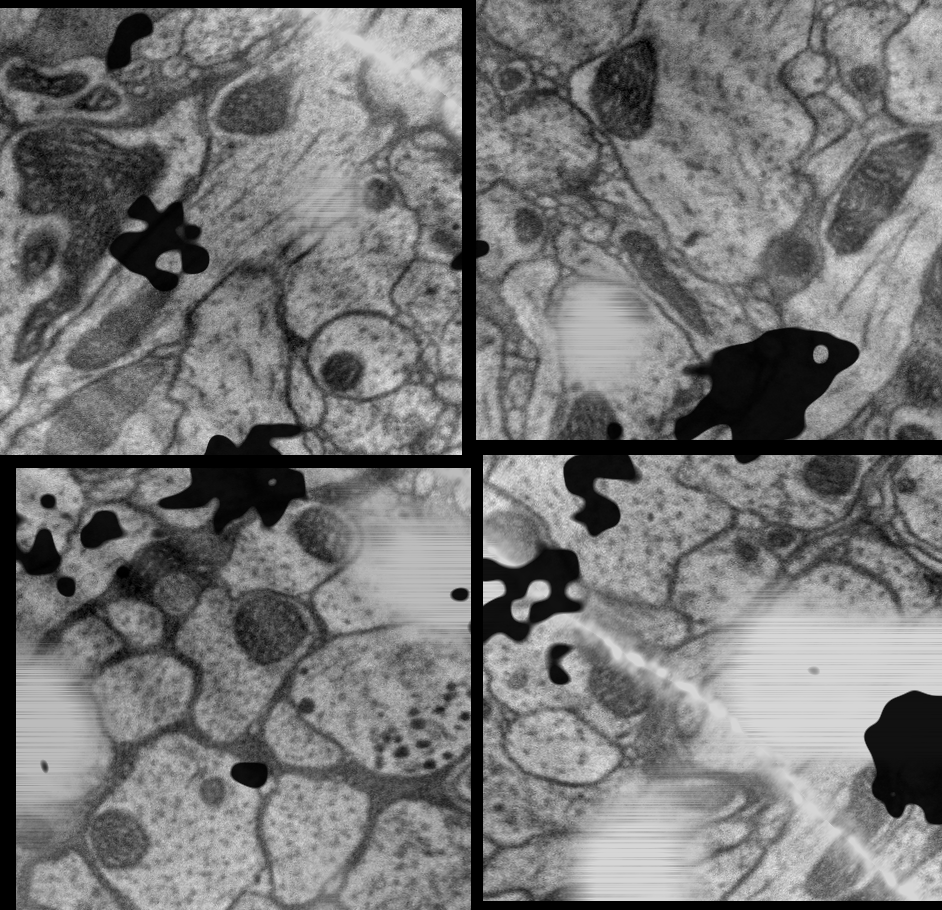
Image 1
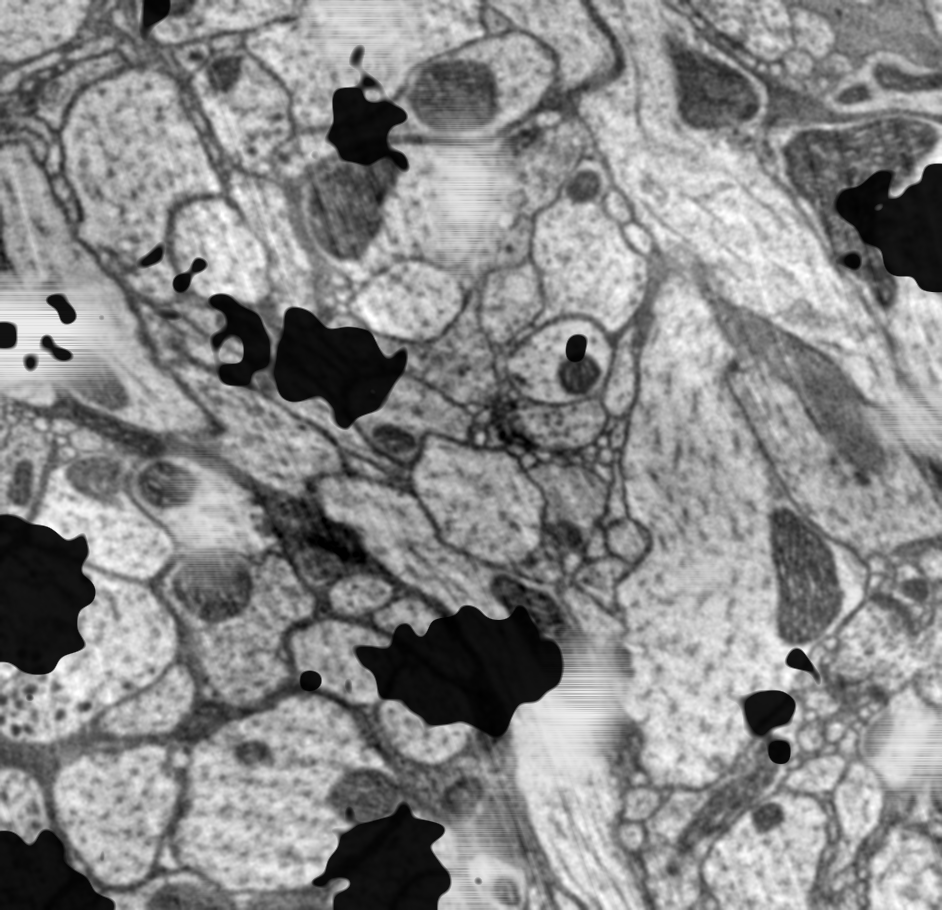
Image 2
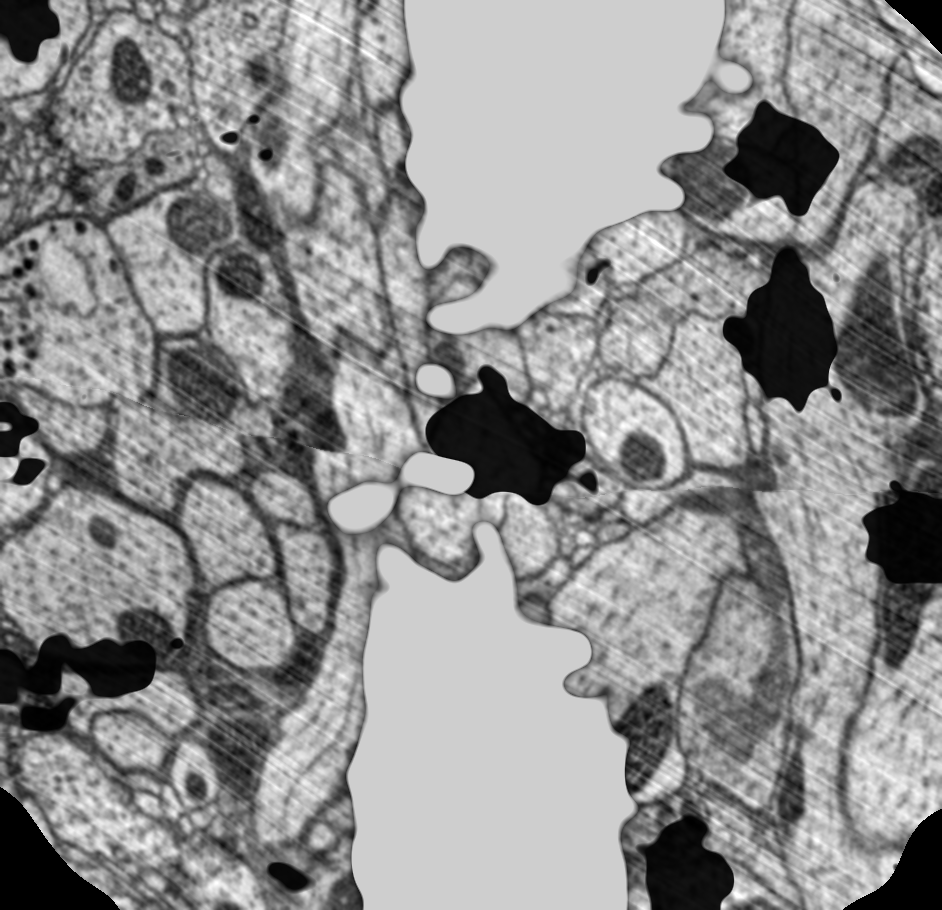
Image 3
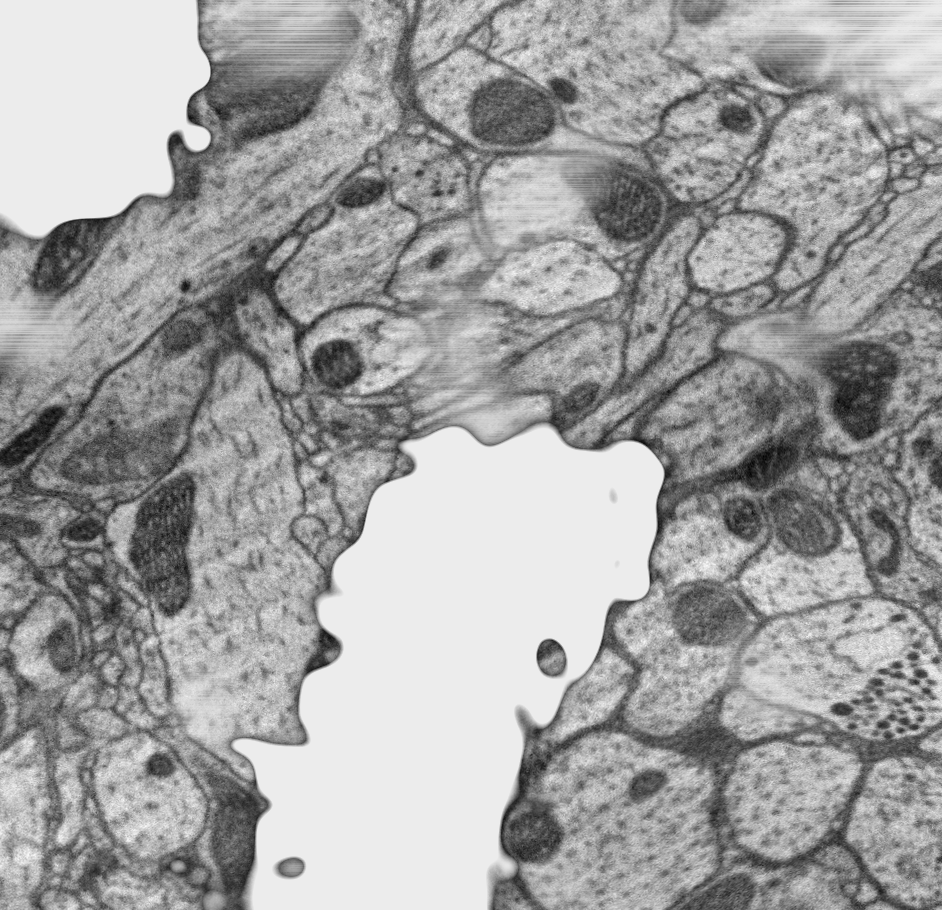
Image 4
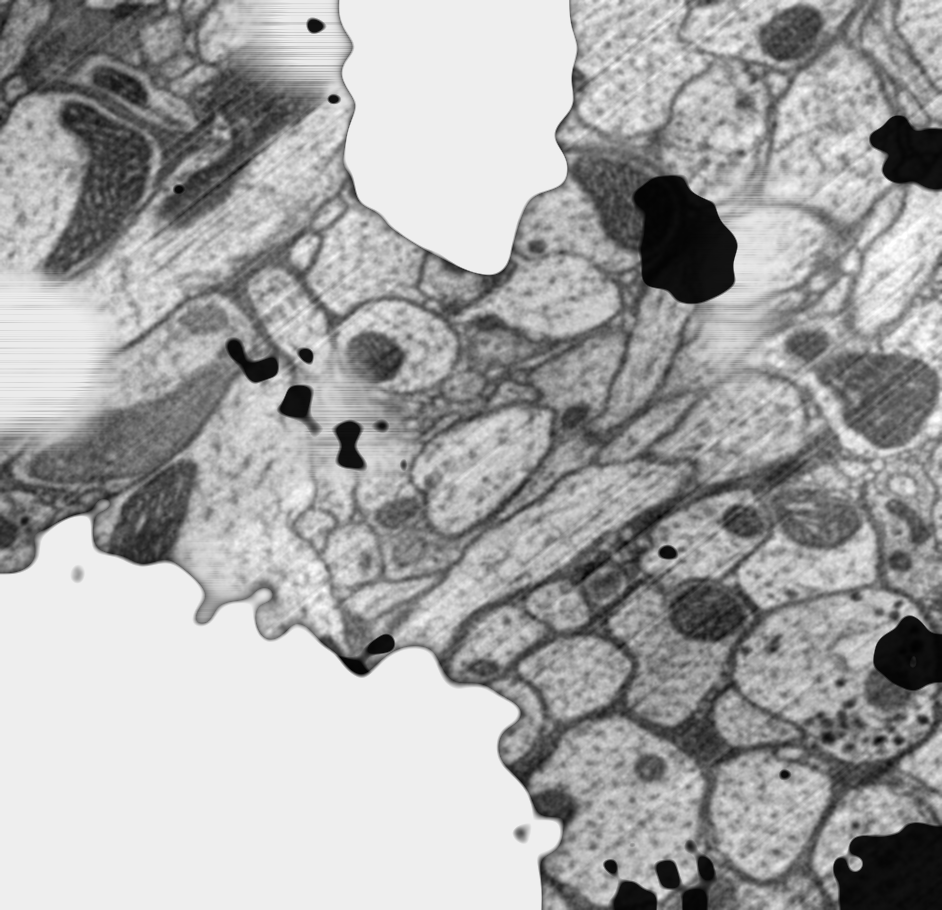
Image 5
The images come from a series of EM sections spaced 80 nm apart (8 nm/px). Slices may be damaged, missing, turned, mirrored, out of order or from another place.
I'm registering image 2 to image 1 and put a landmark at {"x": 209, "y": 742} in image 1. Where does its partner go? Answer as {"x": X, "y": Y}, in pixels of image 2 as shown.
{"x": 258, "y": 705}

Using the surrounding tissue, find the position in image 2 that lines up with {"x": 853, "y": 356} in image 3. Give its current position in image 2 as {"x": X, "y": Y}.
{"x": 690, "y": 102}

